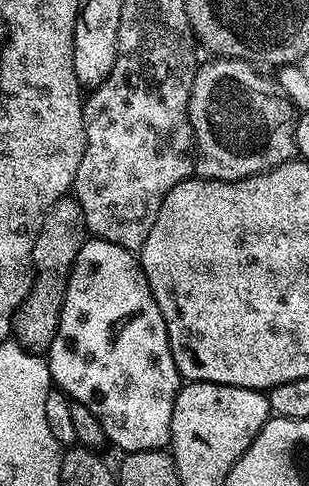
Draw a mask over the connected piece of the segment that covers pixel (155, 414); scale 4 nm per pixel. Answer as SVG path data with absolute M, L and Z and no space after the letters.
M92 237L81 252L77 252L59 327L45 361L51 369L52 383L71 402L79 402L101 420L101 428L112 447L120 446L123 452L161 450L170 443L173 404L179 395L181 379L177 364L173 364L161 308L157 308L140 259L132 251L109 244L109 240Z

